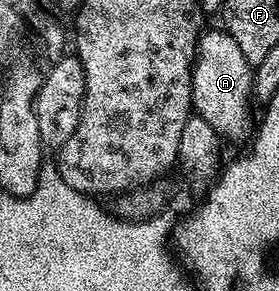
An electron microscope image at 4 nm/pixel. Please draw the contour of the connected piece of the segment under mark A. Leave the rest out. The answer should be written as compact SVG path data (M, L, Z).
M224 29L206 30L197 43L197 58L193 60L193 111L207 121L222 140L250 138L255 123L255 119L249 116L249 103L253 99L253 68L254 64L243 57L235 37L231 37Z

